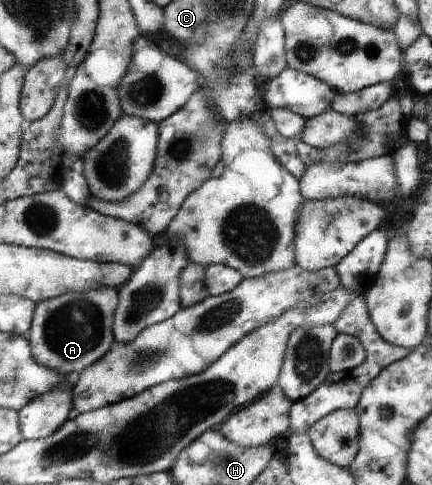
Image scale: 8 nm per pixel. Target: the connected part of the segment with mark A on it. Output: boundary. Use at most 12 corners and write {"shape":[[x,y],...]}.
{"shape":[[117,289],[39,302],[35,359],[82,374],[113,345]]}

